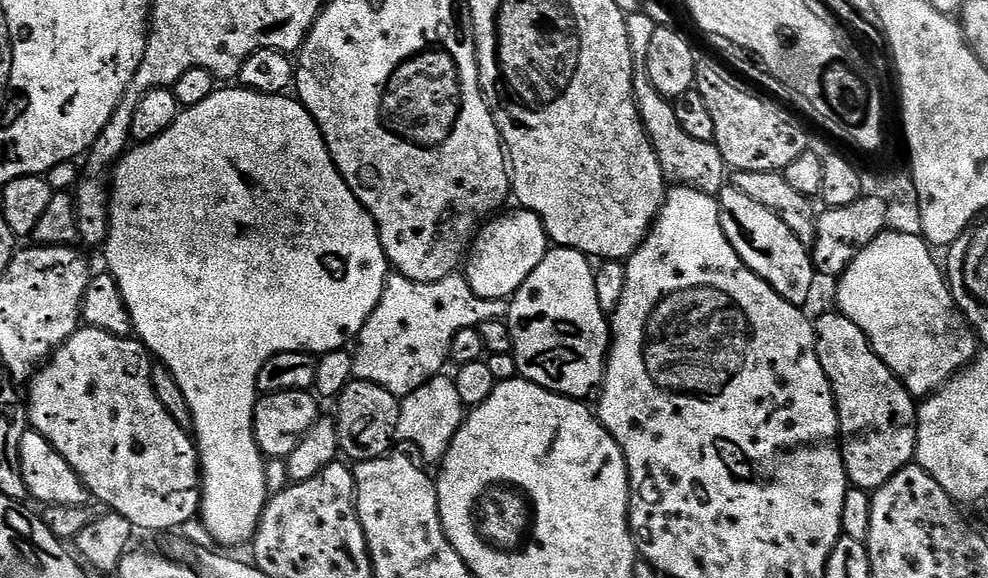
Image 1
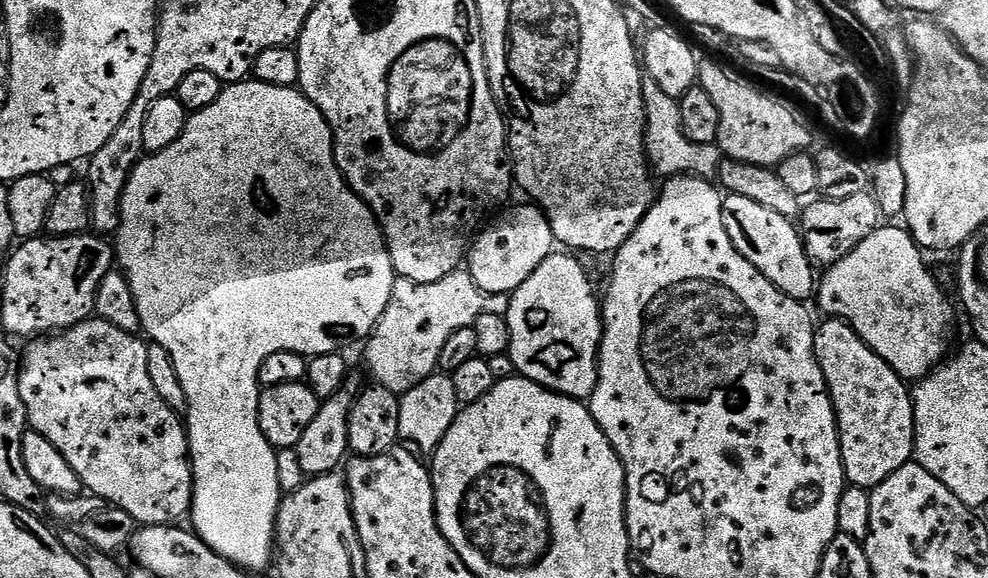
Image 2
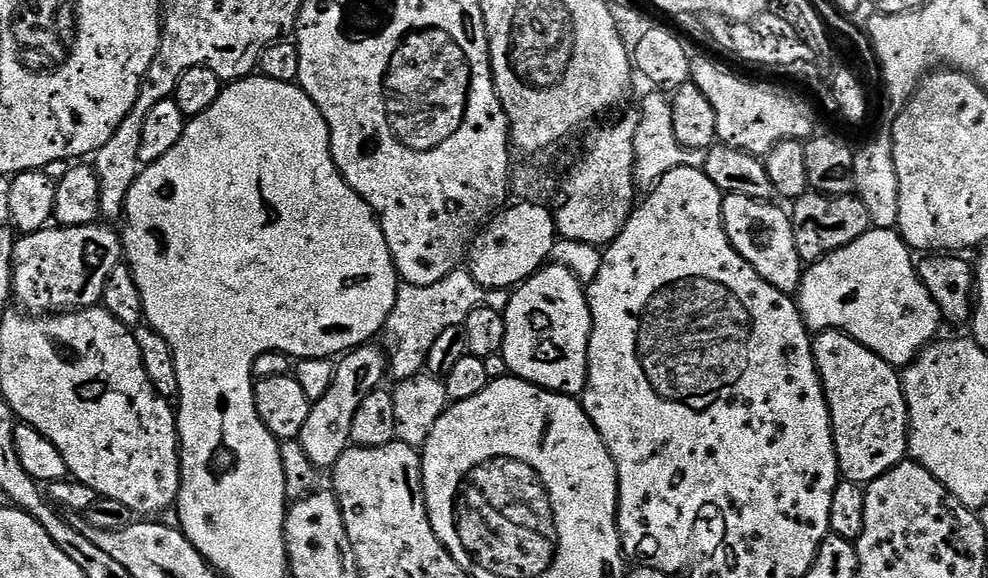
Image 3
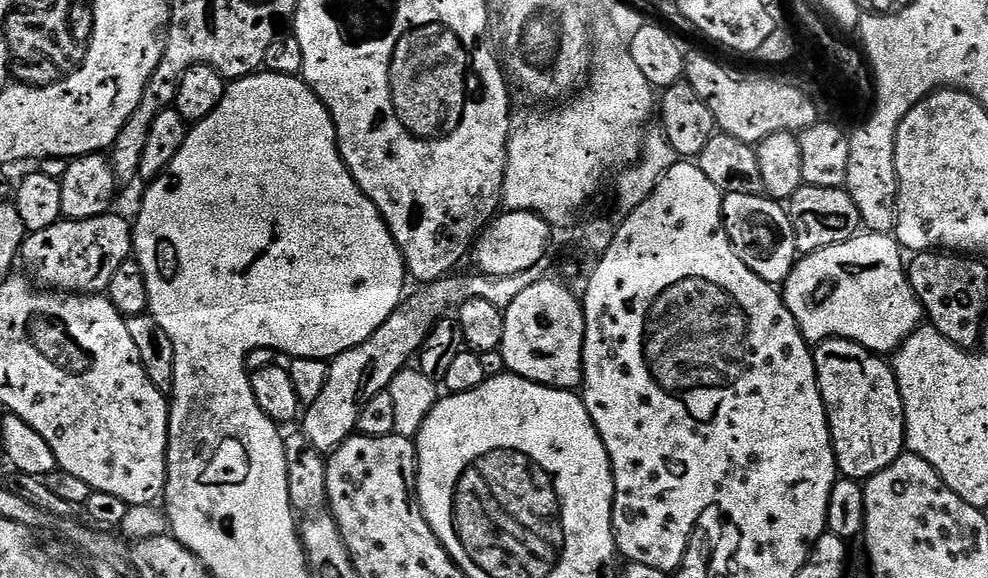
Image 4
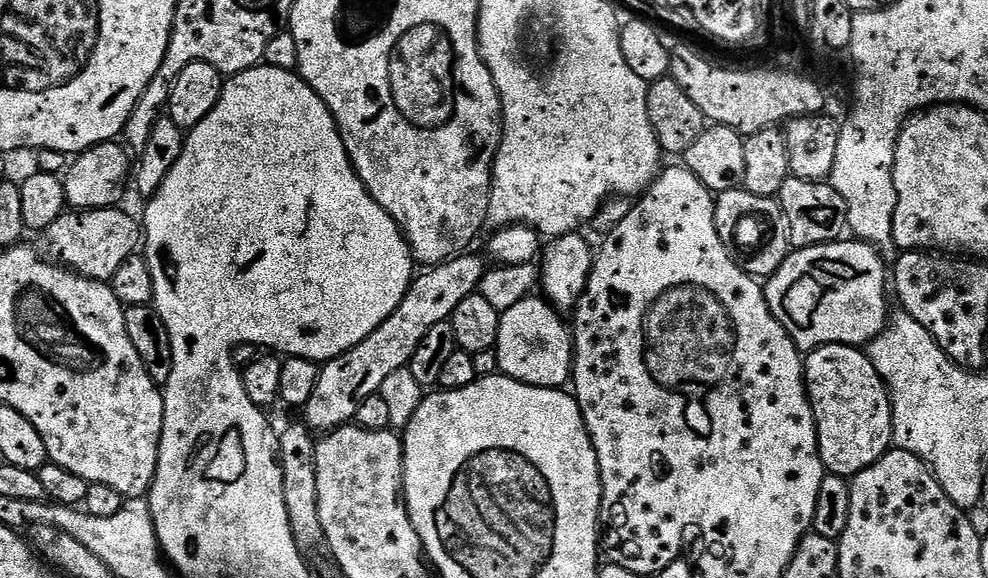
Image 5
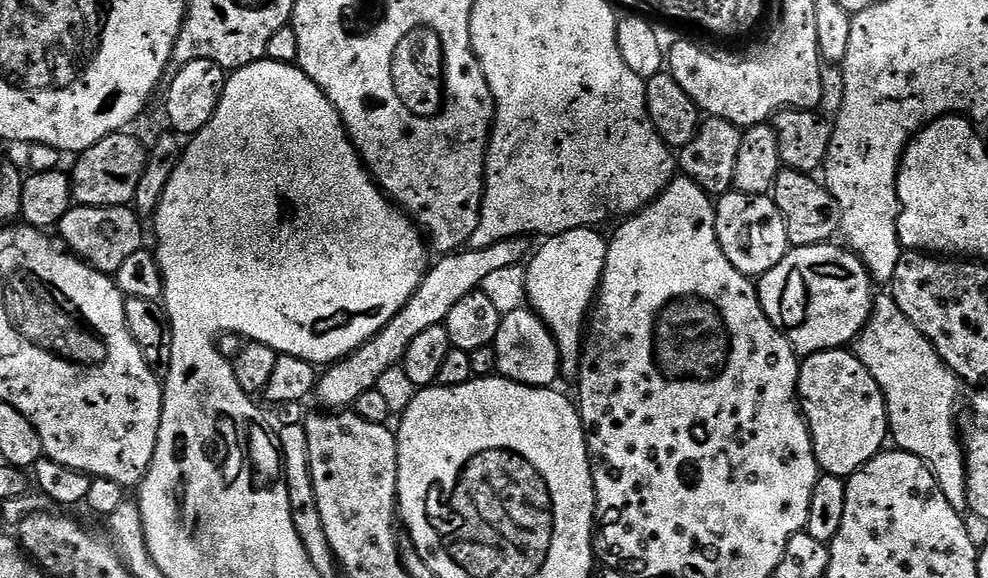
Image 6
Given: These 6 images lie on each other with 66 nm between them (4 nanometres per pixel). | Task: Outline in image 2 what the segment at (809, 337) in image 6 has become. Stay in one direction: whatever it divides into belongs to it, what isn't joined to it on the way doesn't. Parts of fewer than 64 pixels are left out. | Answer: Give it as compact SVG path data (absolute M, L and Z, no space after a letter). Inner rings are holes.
M899 227L876 228L874 234L866 238L866 242L850 250L850 254L846 254L846 258L837 264L831 265L819 277L818 300L820 296L820 308L825 312L825 317L851 324L862 342L866 342L874 354L881 356L900 375L901 380L919 382L949 355L948 335L952 332L952 308L939 282L932 277L920 245L908 233L907 227Z

